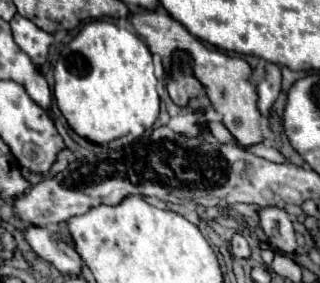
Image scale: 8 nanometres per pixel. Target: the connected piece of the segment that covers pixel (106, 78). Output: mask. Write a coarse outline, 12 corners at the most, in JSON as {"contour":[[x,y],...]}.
{"contour":[[94,19],[60,51],[54,97],[104,145],[160,113],[152,53]]}

